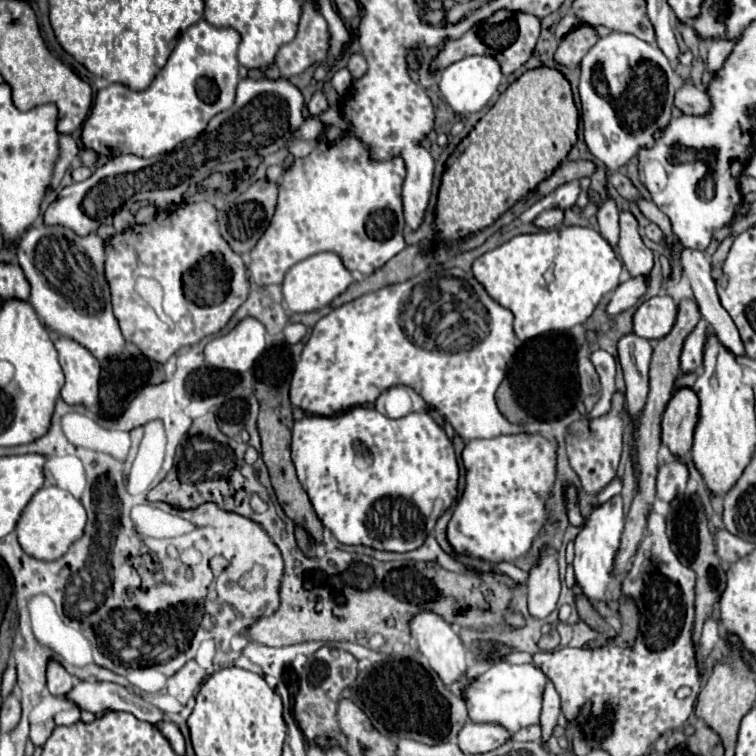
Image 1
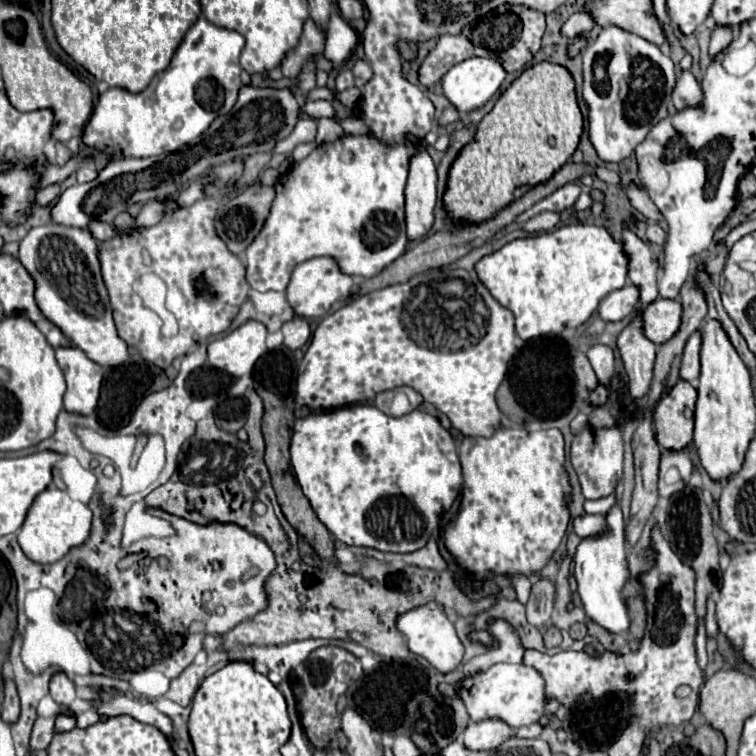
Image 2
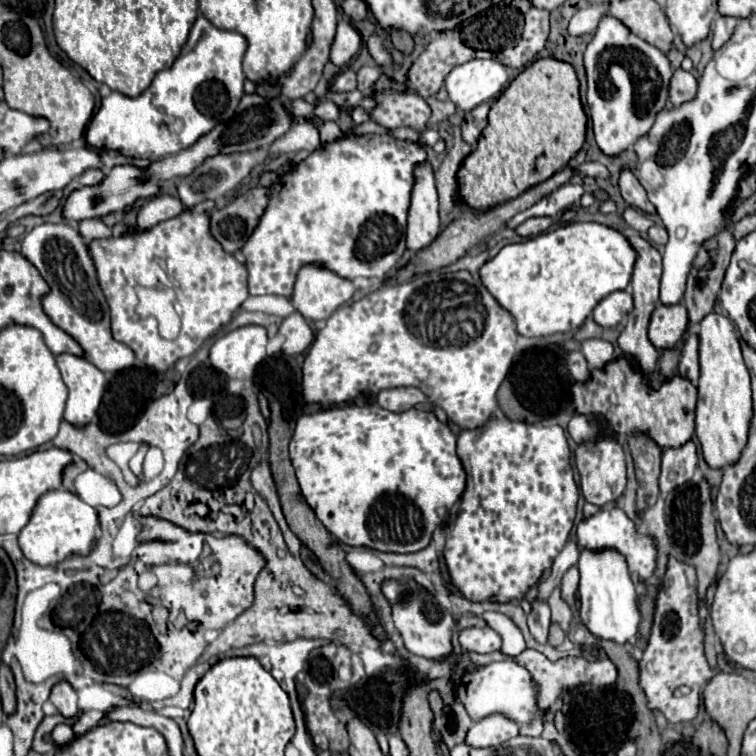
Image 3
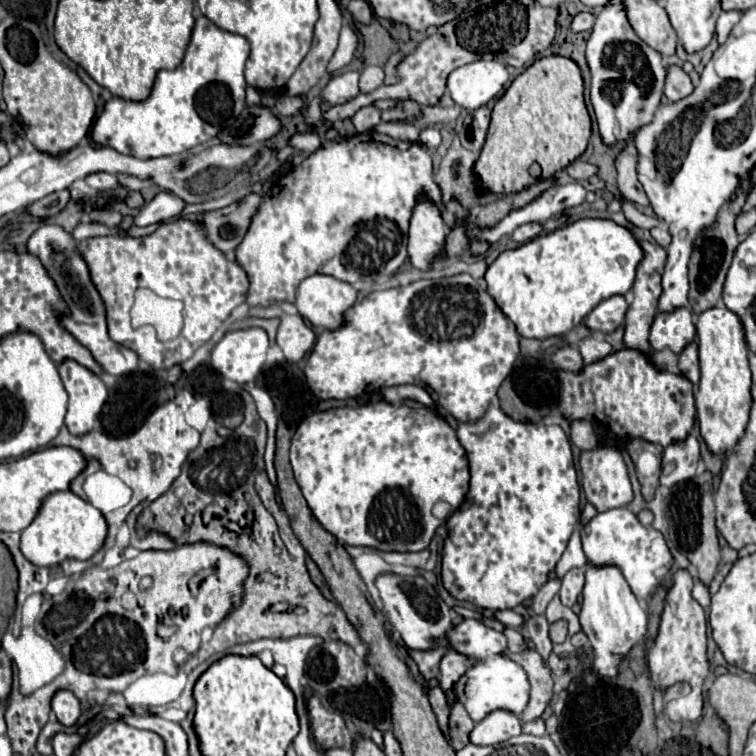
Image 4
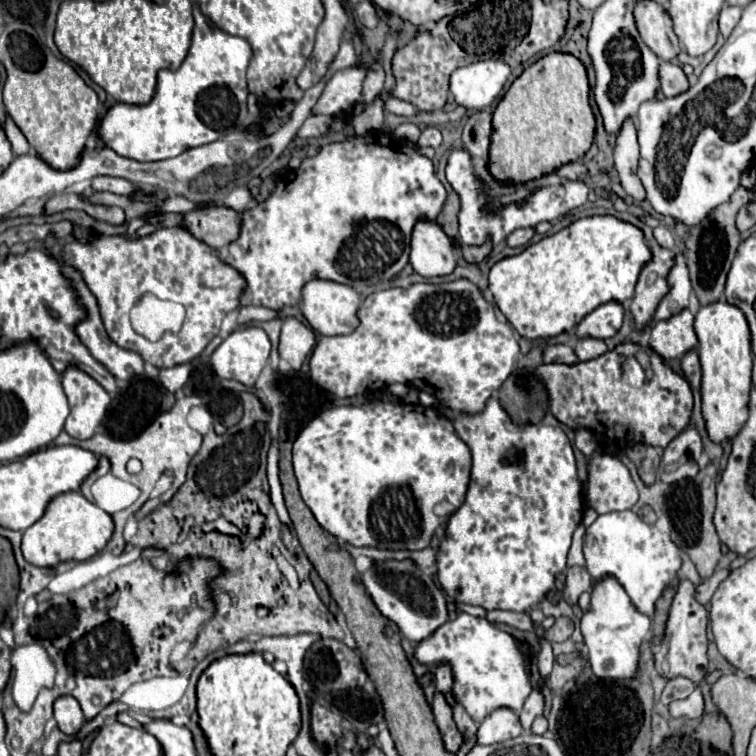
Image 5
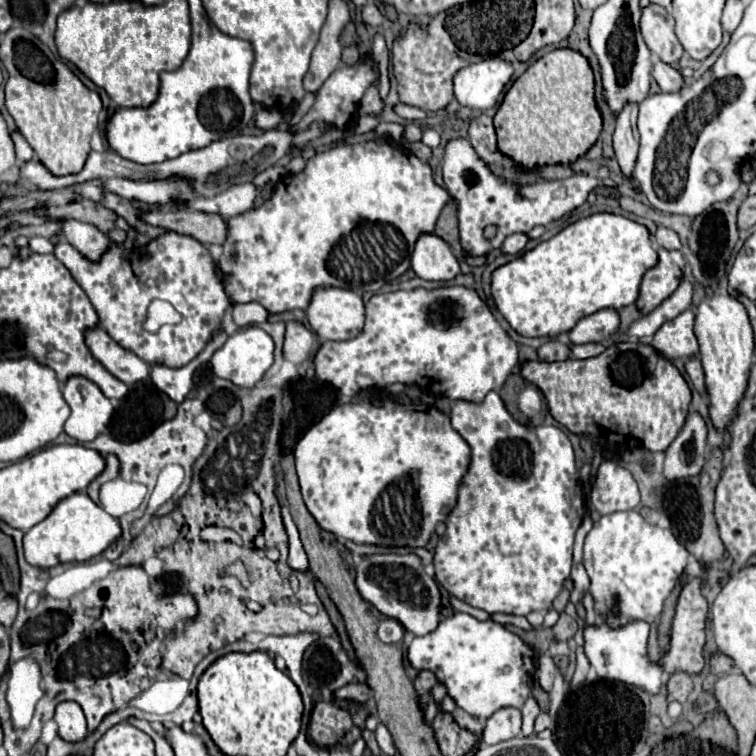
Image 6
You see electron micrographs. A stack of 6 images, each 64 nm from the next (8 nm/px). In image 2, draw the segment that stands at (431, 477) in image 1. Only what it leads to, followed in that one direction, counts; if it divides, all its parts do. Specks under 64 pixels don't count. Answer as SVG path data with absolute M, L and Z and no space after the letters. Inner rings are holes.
M357 403L330 412L308 414L294 424L290 456L296 478L300 476L302 492L320 522L340 542L368 546L380 552L414 552L426 546L440 524L440 516L450 510L462 488L462 468L450 432L422 410L392 418L372 404Z

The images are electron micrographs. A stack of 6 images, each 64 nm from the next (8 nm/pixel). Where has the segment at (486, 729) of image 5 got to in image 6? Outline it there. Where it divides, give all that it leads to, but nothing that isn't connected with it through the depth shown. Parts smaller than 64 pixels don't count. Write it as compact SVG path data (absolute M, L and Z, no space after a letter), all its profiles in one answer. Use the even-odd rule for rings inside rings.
M500 708L496 710L484 724L482 742L484 744L498 744L502 740L510 740L520 736L522 716L518 708Z

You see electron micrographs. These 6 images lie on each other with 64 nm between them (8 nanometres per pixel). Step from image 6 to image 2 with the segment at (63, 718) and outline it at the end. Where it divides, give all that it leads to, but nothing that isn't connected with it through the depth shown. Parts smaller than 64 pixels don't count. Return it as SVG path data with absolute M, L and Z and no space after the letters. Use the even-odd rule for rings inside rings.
M56 672L50 678L50 696L60 704L70 704L76 698L76 686L64 672Z

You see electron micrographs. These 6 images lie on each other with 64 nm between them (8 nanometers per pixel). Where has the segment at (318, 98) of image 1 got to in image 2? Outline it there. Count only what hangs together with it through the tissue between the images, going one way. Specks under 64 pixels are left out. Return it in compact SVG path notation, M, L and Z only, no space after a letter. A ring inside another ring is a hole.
M308 100L304 106L302 106L302 110L308 114L308 116L312 116L312 118L322 118L322 116L326 116L326 118L332 118L334 116L334 110L332 110L332 104L328 102L328 100Z

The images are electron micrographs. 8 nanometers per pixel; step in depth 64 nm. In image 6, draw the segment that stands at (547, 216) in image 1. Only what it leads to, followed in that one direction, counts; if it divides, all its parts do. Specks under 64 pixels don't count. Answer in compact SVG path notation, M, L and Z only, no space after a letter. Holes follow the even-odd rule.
M512 234L512 236L508 236L506 240L504 240L504 244L502 244L502 252L504 254L518 254L520 250L524 250L524 246L526 246L526 242L528 242L528 236L526 234Z

